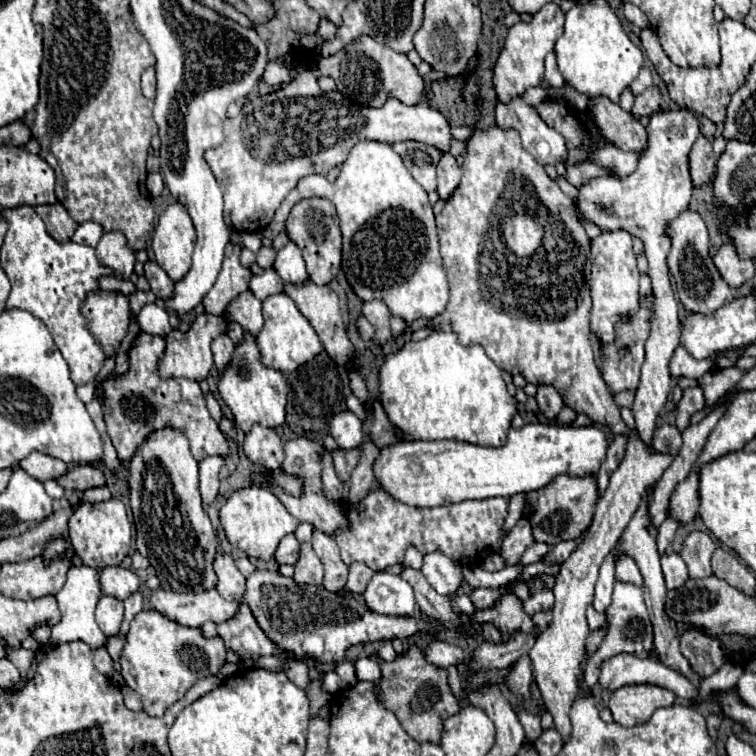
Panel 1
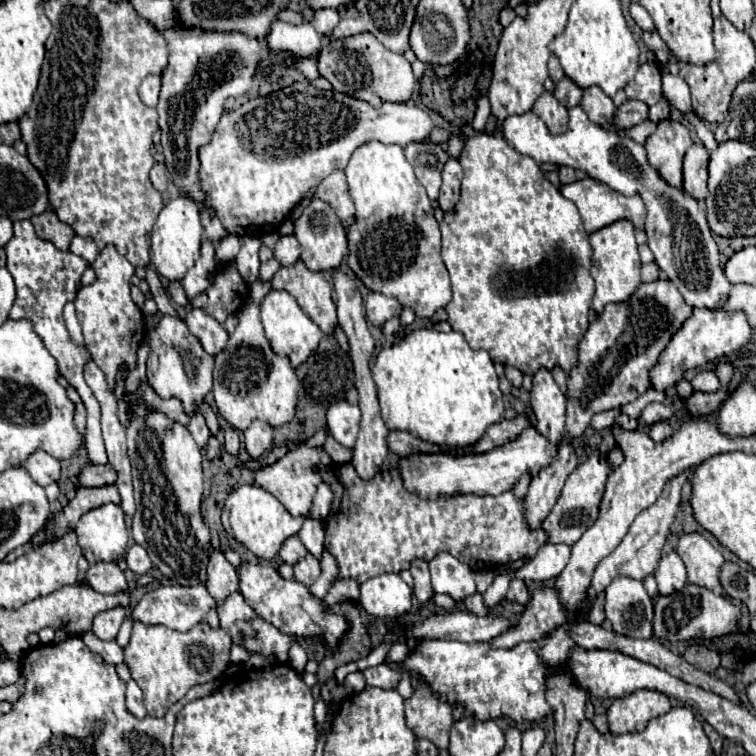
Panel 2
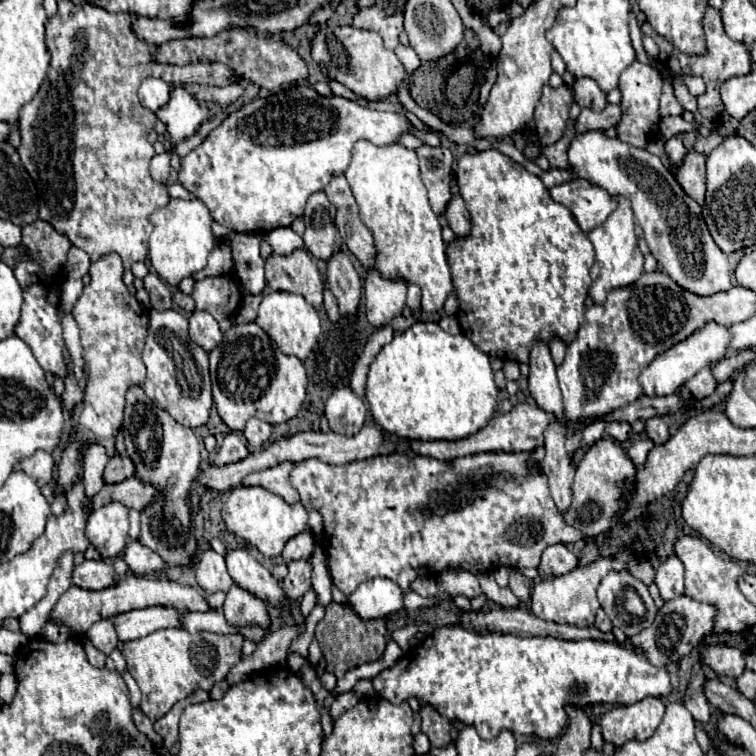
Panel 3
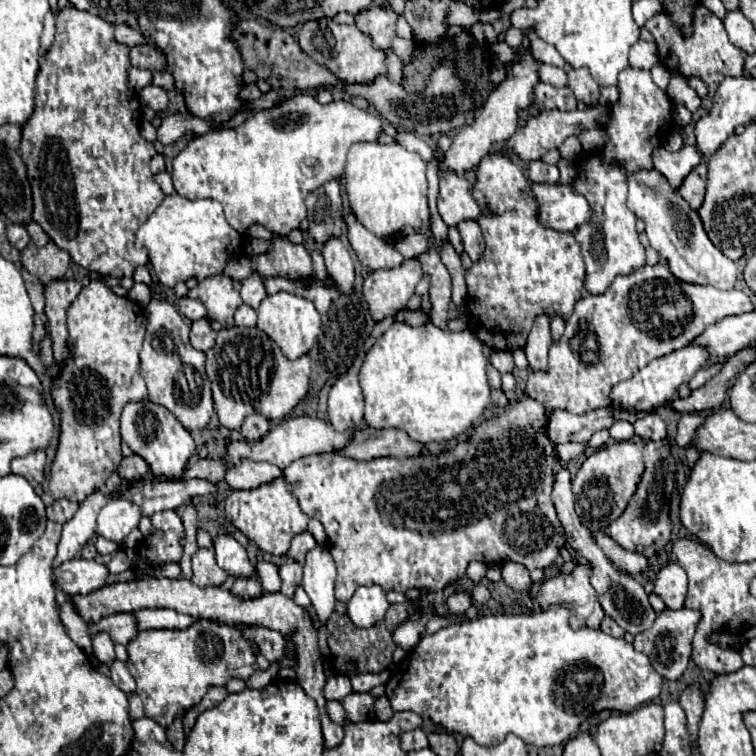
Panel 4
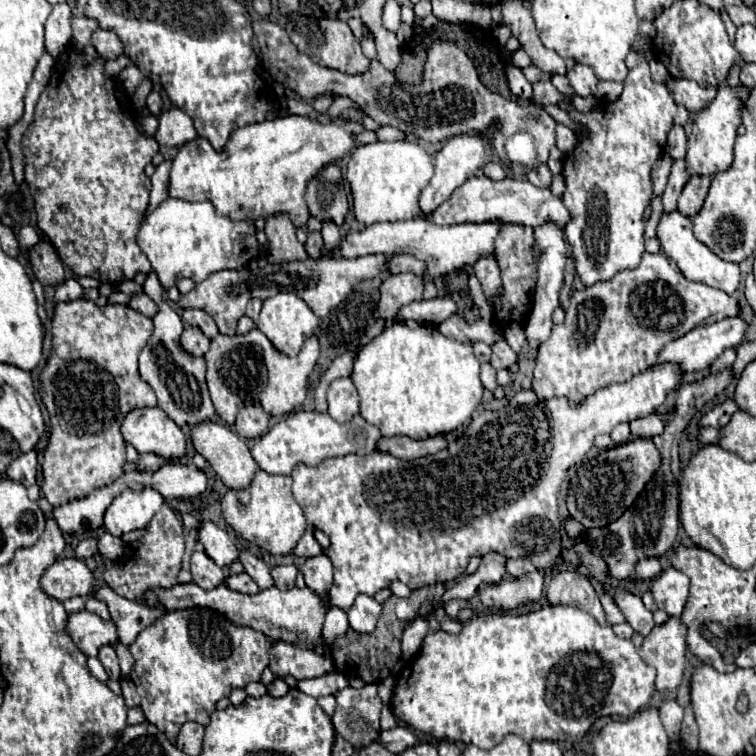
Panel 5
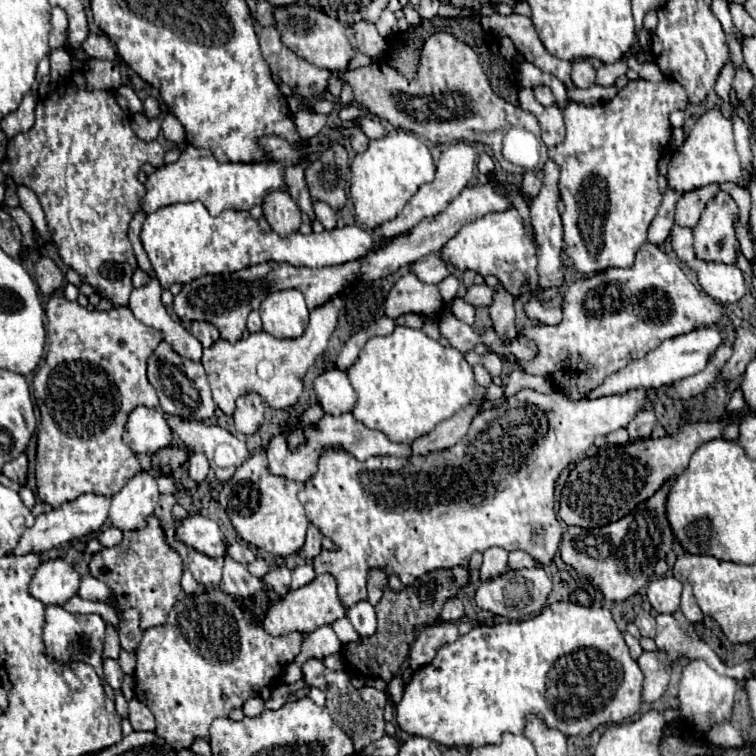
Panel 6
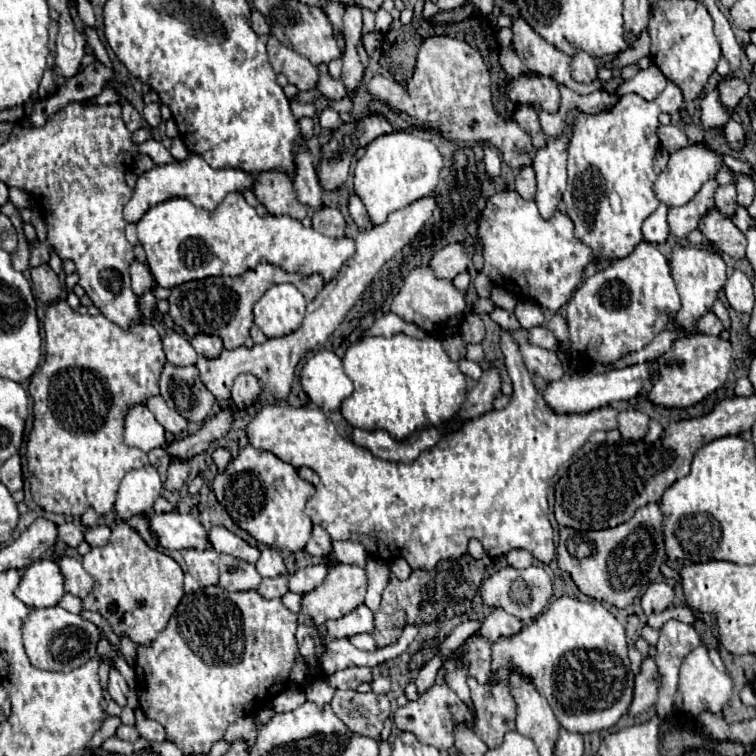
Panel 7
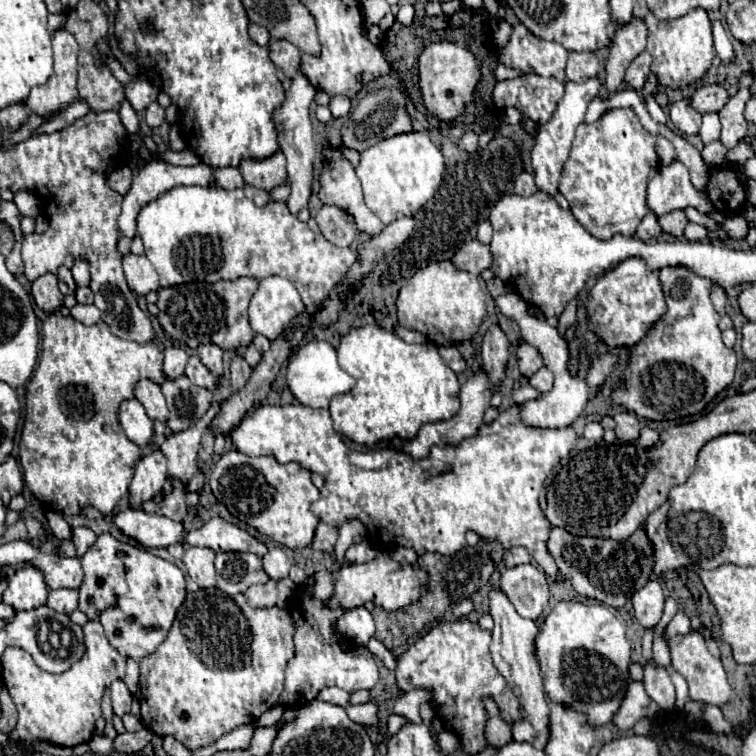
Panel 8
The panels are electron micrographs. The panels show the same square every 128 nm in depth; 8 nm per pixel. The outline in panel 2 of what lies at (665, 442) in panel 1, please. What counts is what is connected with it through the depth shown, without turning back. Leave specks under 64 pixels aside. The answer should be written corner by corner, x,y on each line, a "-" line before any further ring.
656,422
656,424
650,426
650,432
648,434
650,434
650,438
654,442
662,442
662,440
670,438
674,434
674,430
672,430
672,426
668,422

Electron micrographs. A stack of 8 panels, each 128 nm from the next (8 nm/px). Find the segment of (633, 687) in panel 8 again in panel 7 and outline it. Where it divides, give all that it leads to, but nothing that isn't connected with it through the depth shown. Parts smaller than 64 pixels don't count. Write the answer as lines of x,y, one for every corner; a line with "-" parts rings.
646,656
642,660
640,672
636,674
636,686
634,686
634,702
630,706
630,714
646,712
658,698
660,688
660,672
654,662
654,658

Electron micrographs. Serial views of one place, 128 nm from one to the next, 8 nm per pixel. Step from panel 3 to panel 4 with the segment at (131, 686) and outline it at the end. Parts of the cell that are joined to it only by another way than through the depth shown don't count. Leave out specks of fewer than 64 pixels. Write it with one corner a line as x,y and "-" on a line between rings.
130,692
130,718
136,720
136,718
142,718
144,716
144,706
142,706
142,700
136,692

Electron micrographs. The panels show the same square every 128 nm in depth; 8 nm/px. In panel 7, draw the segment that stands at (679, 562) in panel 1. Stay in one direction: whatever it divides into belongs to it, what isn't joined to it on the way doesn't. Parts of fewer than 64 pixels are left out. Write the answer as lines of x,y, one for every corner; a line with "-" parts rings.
668,582
650,584
642,596
642,608
646,614
664,612
674,602
674,588

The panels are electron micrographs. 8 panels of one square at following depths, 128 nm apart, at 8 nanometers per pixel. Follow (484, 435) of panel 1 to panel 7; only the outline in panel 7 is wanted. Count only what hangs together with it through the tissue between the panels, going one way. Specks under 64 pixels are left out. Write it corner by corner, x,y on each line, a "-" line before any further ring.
398,334
398,340
396,336
366,336
346,350
344,372
354,382
354,394
344,400
340,410
346,422
354,428
362,428
368,432
386,430
394,440
404,440
416,430
438,426
450,420
466,400
466,376
460,372
458,364
450,360
442,344
432,336
424,340
406,334

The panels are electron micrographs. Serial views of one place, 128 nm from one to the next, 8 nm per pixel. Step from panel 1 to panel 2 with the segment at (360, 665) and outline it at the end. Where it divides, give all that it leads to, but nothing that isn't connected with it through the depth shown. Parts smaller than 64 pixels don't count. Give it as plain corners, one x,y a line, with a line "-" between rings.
378,664
378,666
366,668
362,674
366,678
366,684
378,686
384,690
394,690
398,686
398,680
400,680
400,672
392,670
388,664

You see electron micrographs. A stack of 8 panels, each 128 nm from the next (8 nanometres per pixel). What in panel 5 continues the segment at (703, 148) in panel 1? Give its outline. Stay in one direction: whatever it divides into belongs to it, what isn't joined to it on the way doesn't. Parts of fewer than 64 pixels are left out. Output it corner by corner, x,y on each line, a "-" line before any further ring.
690,176
686,182
680,198
678,198
678,208
686,216
696,216
704,204
704,198
710,188
710,178
708,176

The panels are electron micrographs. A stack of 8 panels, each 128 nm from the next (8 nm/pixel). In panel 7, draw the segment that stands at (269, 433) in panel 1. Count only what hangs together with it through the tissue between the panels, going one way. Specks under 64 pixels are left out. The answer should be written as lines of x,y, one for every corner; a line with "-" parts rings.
240,374
232,386
232,402
236,404
238,410
246,410
258,404
260,394
262,394
262,388
252,374

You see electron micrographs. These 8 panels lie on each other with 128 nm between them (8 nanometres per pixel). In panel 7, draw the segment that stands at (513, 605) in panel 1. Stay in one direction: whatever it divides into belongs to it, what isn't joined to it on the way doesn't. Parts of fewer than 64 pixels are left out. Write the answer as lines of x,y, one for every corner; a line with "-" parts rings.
510,550
506,554
506,560
514,568
528,568
534,564
534,556
528,550

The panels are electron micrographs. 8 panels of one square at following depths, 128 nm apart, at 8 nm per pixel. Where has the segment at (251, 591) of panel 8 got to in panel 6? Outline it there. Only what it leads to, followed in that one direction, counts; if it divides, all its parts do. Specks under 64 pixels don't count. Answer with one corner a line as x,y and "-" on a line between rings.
276,566
272,568
262,580
268,588
272,588
276,594
284,596
288,590
290,590
290,576
292,572
286,568
286,566

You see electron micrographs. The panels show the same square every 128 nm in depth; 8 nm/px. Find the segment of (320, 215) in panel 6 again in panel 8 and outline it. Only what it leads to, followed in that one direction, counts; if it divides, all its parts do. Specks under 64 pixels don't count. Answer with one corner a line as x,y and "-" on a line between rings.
298,74
292,80
292,88
286,92
284,104
276,110
276,120
284,120
284,132
280,132
280,148
286,156
286,168
288,168
288,180
290,180
290,196
288,196
288,208
292,214
298,214
298,210
308,206
308,200
312,196
314,186
314,140
312,140
312,124
308,116
308,106
314,100
316,88
308,82
306,76

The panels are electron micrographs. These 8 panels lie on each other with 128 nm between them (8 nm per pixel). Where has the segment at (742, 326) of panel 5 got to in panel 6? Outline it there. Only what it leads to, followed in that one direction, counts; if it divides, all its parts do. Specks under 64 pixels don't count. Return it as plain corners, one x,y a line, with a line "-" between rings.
698,328
692,330
684,336
676,336
670,340
664,340
658,348
654,348
652,352
648,352
644,358
628,364
624,370
608,376
608,380
604,380
602,386
598,386
596,390
590,392
588,398
596,398
596,396
610,396
610,394
620,394
626,392
628,388
660,388
672,382
678,382
682,378
694,376
700,370
704,370
704,366
708,364
708,360
714,356
716,348
724,342
722,330
718,328

